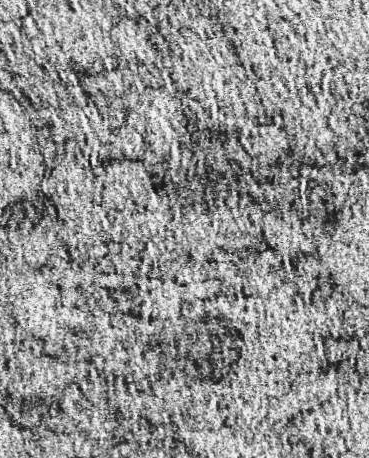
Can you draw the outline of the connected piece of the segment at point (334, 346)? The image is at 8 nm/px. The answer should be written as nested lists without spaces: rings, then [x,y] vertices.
[[[330,335],[321,338],[323,347],[327,353],[330,363],[336,363],[342,359],[342,354],[339,351],[337,340],[333,339]]]

